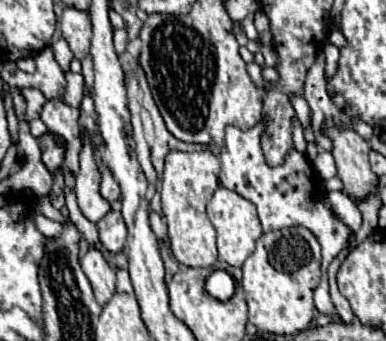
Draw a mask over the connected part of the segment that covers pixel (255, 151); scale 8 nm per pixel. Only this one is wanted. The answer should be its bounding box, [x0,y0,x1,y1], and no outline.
[219,123,351,321]

